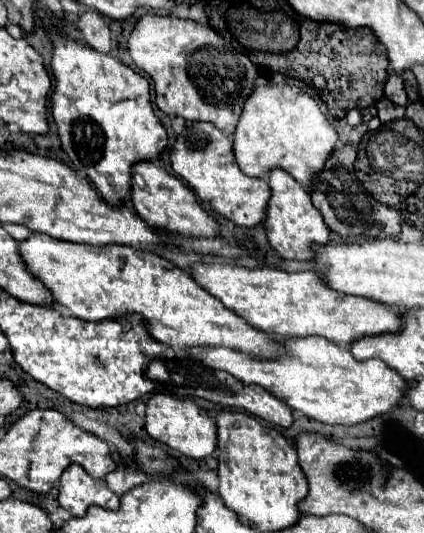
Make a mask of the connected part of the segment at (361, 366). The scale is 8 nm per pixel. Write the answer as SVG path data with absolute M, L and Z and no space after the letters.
M284 337L278 343L282 345L282 355L276 359L248 357L248 353L240 353L238 349L228 347L188 347L186 355L204 361L204 365L208 365L210 369L224 369L226 373L232 373L238 381L244 381L246 385L260 385L268 389L274 397L280 397L280 401L288 403L290 409L330 425L356 425L380 413L388 413L404 395L404 379L396 371L388 369L380 359L356 361L348 349L334 345L324 337Z

